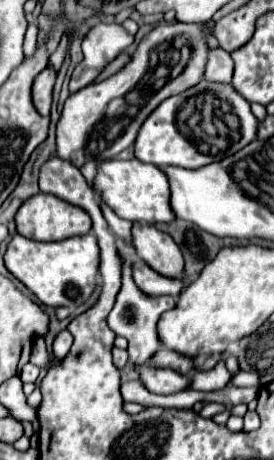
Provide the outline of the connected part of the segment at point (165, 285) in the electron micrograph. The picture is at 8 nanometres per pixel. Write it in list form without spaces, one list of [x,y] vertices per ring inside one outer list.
[[[135,259],[135,263],[133,263],[133,279],[135,279],[137,287],[143,293],[147,293],[147,295],[171,295],[171,297],[179,297],[179,293],[185,289],[183,277],[171,279],[171,277],[159,275],[157,271],[153,271],[141,259]]]

